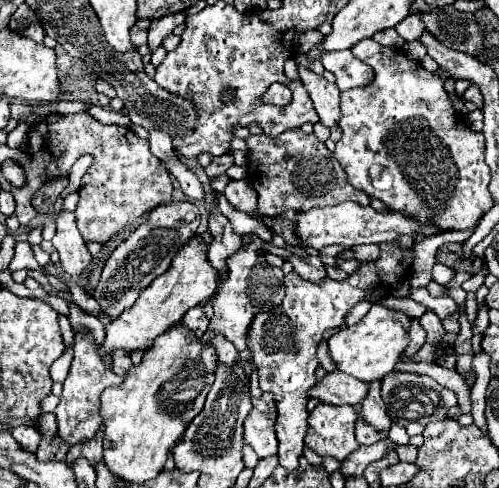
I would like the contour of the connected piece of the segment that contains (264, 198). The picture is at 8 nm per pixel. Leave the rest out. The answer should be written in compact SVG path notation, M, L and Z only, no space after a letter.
M290 129L278 137L250 135L246 145L246 179L258 193L258 211L264 217L274 217L288 209L308 211L312 207L338 205L344 201L370 205L370 197L364 191L358 191L346 183L340 163L326 149L326 145L316 139L316 135L306 135L302 129Z

